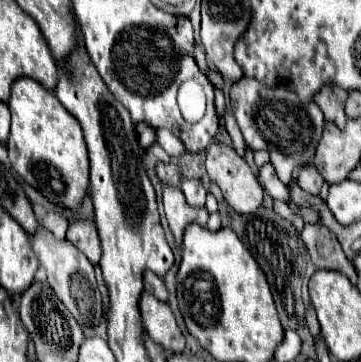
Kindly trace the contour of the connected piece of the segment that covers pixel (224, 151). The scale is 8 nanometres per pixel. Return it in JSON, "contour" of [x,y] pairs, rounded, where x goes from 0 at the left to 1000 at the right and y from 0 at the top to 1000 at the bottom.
{"contour":[[[629,398],[573,409],[573,481],[657,591],[701,591],[729,558],[729,519],[679,442]]]}

